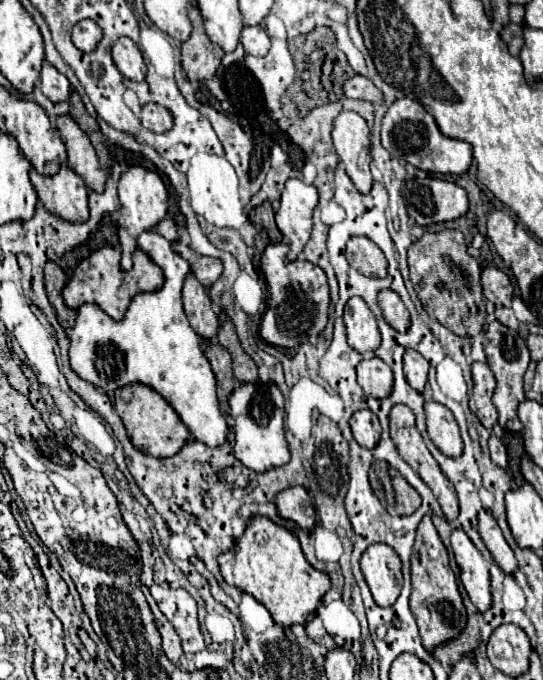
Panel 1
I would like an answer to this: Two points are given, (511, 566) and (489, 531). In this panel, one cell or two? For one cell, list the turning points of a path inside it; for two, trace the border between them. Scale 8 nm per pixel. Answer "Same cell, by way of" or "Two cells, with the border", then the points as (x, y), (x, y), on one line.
Same cell, by way of (499, 548)

